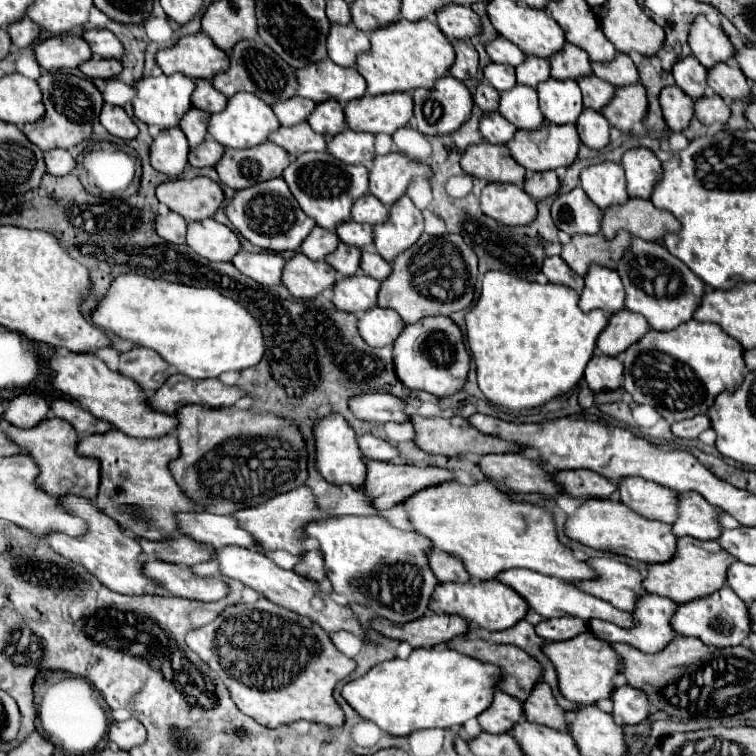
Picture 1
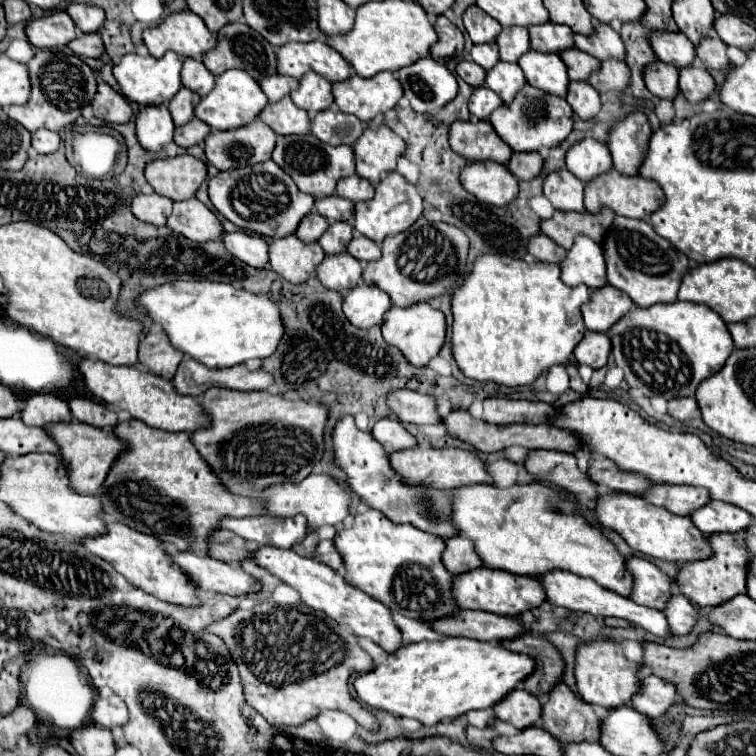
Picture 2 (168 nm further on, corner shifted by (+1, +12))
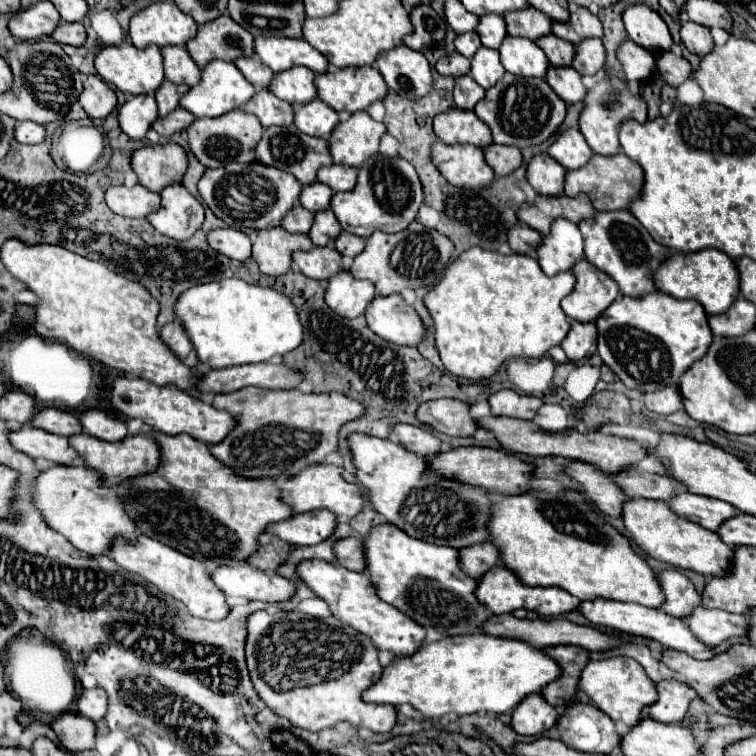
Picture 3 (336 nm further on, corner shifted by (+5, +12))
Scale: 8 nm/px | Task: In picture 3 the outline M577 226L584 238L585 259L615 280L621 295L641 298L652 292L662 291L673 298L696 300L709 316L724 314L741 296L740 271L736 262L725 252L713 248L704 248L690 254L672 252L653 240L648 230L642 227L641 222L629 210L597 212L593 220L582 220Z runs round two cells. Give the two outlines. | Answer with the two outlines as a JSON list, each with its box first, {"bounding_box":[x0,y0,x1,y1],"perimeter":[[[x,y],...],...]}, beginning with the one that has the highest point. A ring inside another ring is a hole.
[{"bounding_box":[577,210,672,298],"perimeter":[[[629,210],[597,212],[593,220],[582,220],[577,226],[584,238],[585,259],[615,280],[621,295],[641,298],[658,291],[654,273],[668,260],[672,251],[653,240]]]},{"bounding_box":[654,248,741,316],"perimeter":[[[704,248],[690,254],[672,252],[654,273],[654,280],[658,291],[673,298],[696,300],[709,316],[724,314],[741,296],[740,271],[736,262],[725,252],[713,248]]]}]

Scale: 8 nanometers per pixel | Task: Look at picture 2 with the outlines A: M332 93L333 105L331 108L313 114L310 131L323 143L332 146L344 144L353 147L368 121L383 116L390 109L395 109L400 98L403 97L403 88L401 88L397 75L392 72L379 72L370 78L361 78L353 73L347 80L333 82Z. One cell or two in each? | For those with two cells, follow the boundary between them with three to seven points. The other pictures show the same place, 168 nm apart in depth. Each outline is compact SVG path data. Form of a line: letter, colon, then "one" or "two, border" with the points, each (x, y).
A: two, border (333, 105), (346, 113), (355, 115), (365, 123)

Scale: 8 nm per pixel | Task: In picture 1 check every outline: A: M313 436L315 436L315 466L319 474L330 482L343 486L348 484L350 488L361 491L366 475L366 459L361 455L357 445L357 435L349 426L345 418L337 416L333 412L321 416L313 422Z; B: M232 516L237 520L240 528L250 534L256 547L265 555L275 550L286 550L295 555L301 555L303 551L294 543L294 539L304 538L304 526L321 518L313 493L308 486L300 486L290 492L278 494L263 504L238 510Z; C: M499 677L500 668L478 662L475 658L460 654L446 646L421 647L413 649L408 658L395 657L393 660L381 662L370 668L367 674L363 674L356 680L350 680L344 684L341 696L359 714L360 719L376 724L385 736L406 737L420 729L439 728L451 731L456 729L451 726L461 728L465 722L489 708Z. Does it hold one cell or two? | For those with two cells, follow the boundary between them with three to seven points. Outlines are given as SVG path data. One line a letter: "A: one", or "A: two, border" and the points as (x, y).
A: one
B: one
C: one

